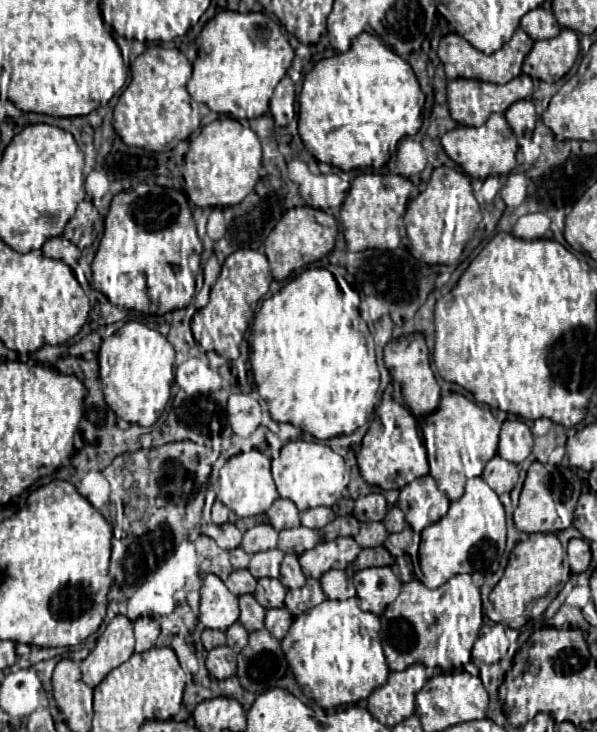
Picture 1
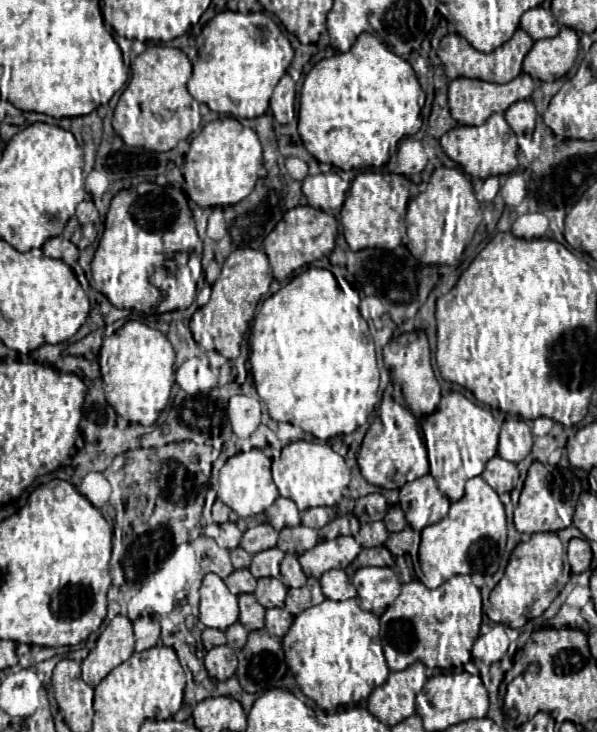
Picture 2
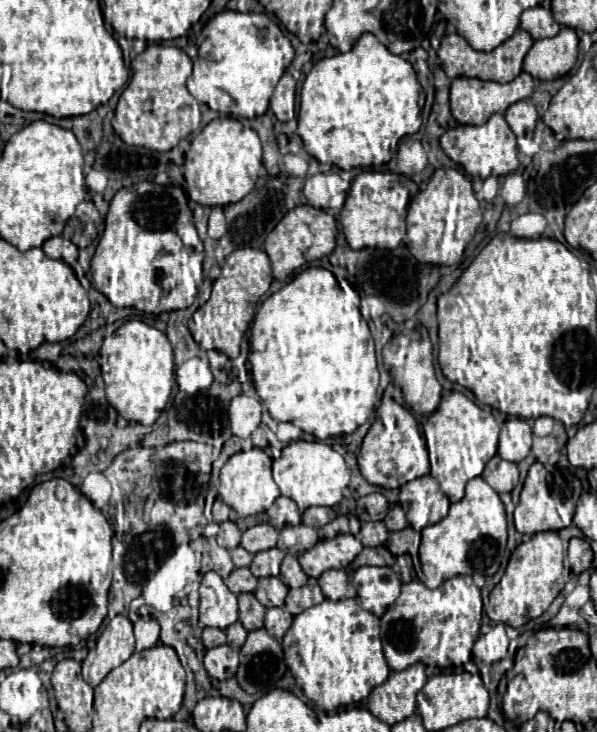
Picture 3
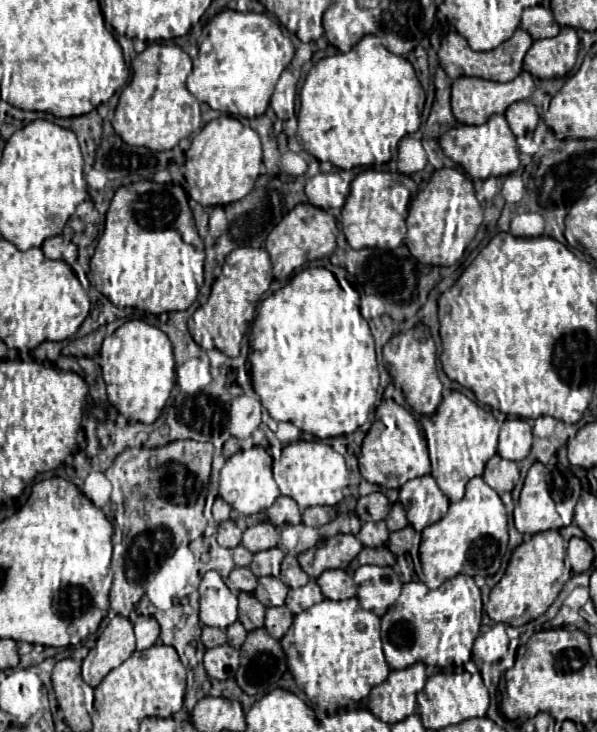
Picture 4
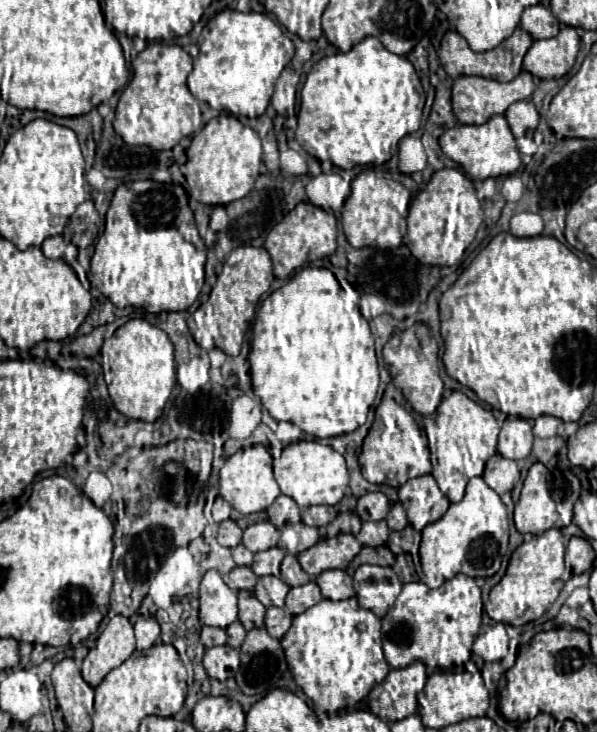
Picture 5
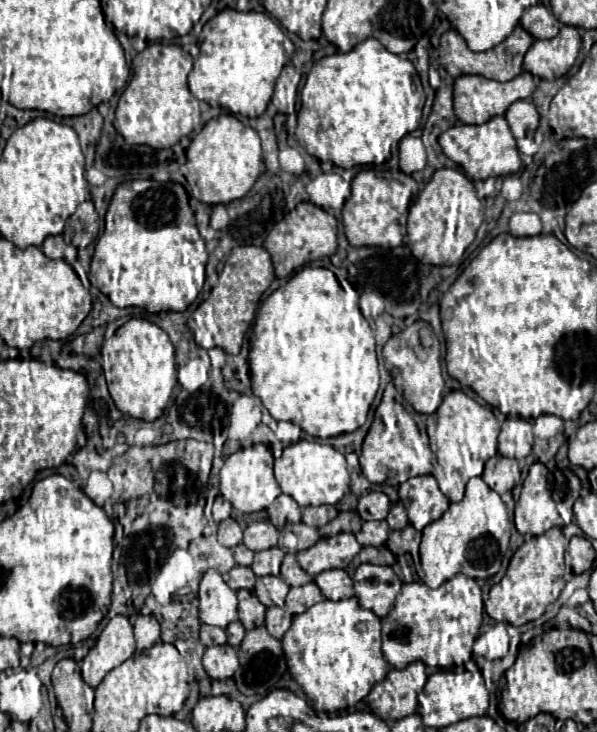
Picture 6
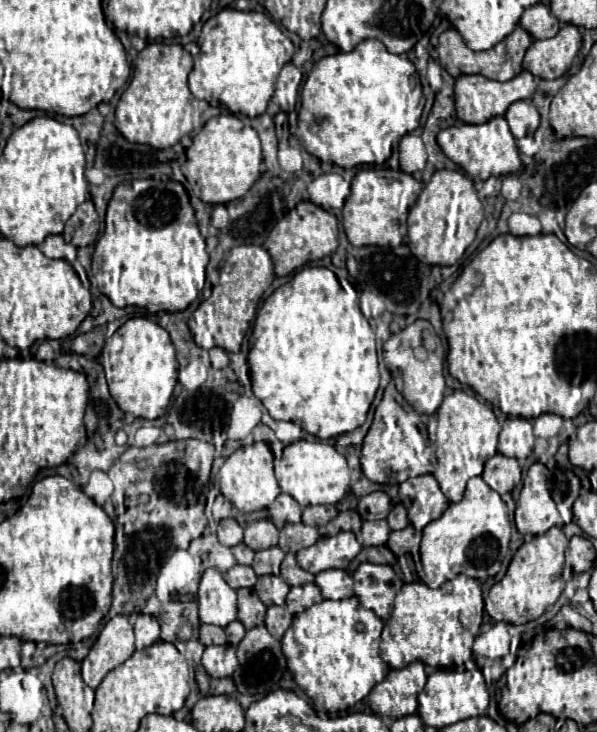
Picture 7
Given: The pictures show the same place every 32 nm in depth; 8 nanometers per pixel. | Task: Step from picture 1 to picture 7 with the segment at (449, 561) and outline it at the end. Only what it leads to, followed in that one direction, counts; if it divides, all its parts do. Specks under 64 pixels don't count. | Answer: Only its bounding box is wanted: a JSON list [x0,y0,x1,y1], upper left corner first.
[419,476,512,588]

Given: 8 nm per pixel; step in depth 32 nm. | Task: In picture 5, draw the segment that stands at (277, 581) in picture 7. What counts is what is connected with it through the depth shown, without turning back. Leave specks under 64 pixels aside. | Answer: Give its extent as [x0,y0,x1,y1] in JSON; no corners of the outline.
[254,576,290,608]

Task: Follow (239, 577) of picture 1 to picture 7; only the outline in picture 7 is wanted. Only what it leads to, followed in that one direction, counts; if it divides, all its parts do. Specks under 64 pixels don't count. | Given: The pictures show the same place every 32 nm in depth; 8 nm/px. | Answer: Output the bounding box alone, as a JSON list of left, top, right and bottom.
[224,564,258,590]

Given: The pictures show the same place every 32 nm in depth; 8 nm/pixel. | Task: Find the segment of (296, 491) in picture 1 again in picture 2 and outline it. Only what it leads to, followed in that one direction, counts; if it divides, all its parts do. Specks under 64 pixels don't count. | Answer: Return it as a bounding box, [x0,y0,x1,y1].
[272,442,350,510]

